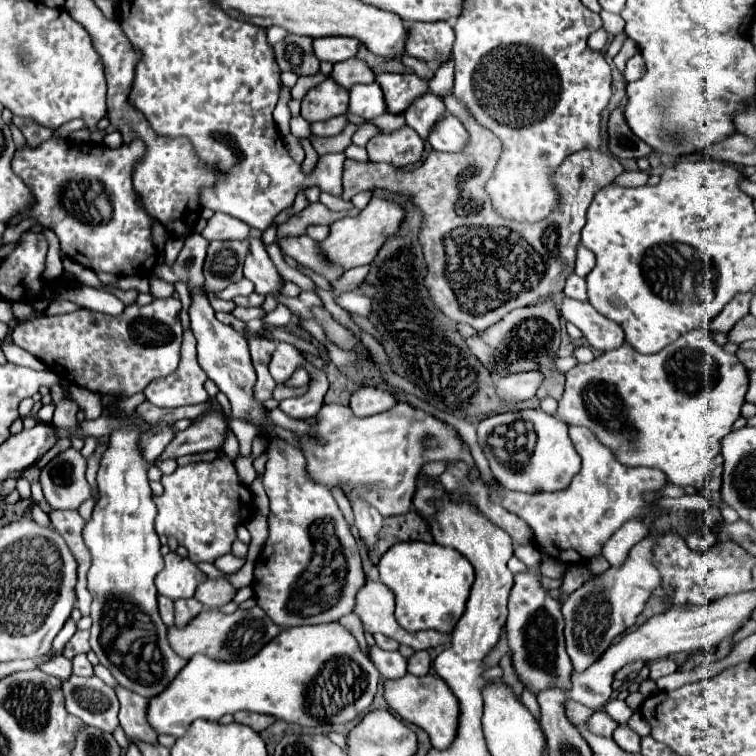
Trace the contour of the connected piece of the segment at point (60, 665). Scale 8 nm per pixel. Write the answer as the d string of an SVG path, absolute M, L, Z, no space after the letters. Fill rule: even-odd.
M58 655L58 657L54 657L50 663L46 663L46 667L44 667L42 671L58 677L60 681L66 681L66 679L70 679L70 675L72 675L72 663L70 663L64 655Z

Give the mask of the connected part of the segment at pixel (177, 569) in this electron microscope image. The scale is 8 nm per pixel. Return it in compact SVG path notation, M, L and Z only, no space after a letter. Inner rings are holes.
M168 553L164 557L164 569L156 575L156 587L158 593L170 599L188 599L194 595L194 589L204 579L206 575L190 559L182 559L176 553Z

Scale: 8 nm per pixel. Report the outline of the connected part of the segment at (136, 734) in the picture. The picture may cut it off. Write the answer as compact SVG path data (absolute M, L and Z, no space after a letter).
M116 687L116 695L120 701L120 727L124 729L124 733L128 737L134 737L138 741L156 745L158 743L158 735L154 731L150 731L150 727L146 727L146 703L148 699L128 691L124 687Z

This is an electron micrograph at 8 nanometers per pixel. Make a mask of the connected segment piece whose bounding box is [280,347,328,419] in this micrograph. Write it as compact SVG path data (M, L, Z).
M294 347L294 371L296 369L306 369L310 375L310 387L304 395L294 397L294 399L284 399L280 401L280 409L294 417L294 419L304 419L304 417L314 417L318 413L318 409L322 407L322 399L328 391L328 379L326 375L316 369L296 347Z

